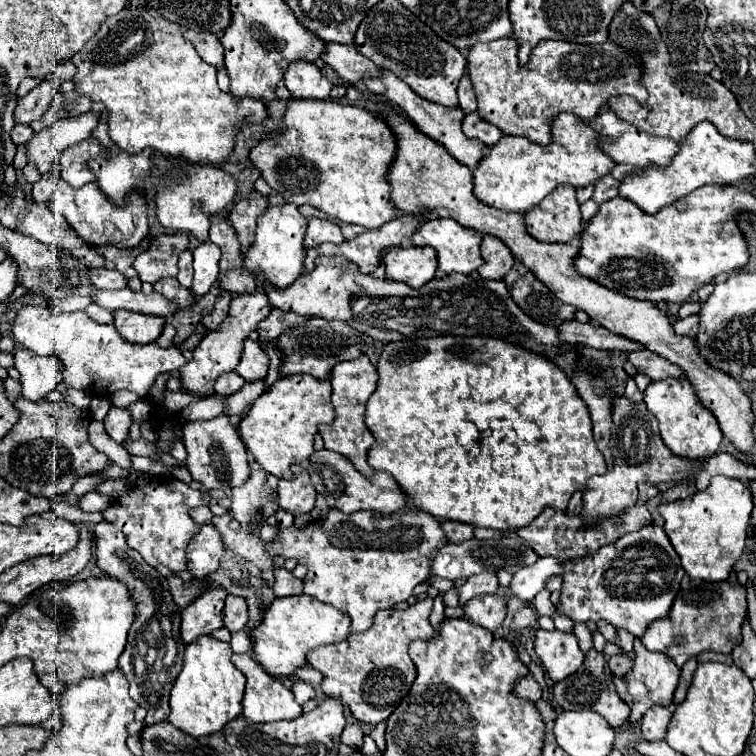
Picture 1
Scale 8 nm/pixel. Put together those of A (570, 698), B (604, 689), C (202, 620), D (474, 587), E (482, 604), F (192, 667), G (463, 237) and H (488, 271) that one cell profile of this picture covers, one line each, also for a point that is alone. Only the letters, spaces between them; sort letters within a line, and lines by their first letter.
A B
C
D
E
F
G
H

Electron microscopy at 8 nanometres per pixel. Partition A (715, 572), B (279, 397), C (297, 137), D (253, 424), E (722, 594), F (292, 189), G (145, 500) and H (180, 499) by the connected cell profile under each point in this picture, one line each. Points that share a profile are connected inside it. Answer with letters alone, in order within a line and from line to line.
A
B D
C F
E
G H

